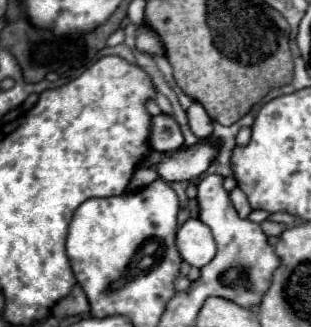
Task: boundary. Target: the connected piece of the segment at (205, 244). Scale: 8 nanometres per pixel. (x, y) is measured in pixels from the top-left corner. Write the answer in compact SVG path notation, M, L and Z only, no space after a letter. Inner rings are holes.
M187 219L177 231L177 249L191 267L203 267L215 257L215 243L209 227L199 219Z

